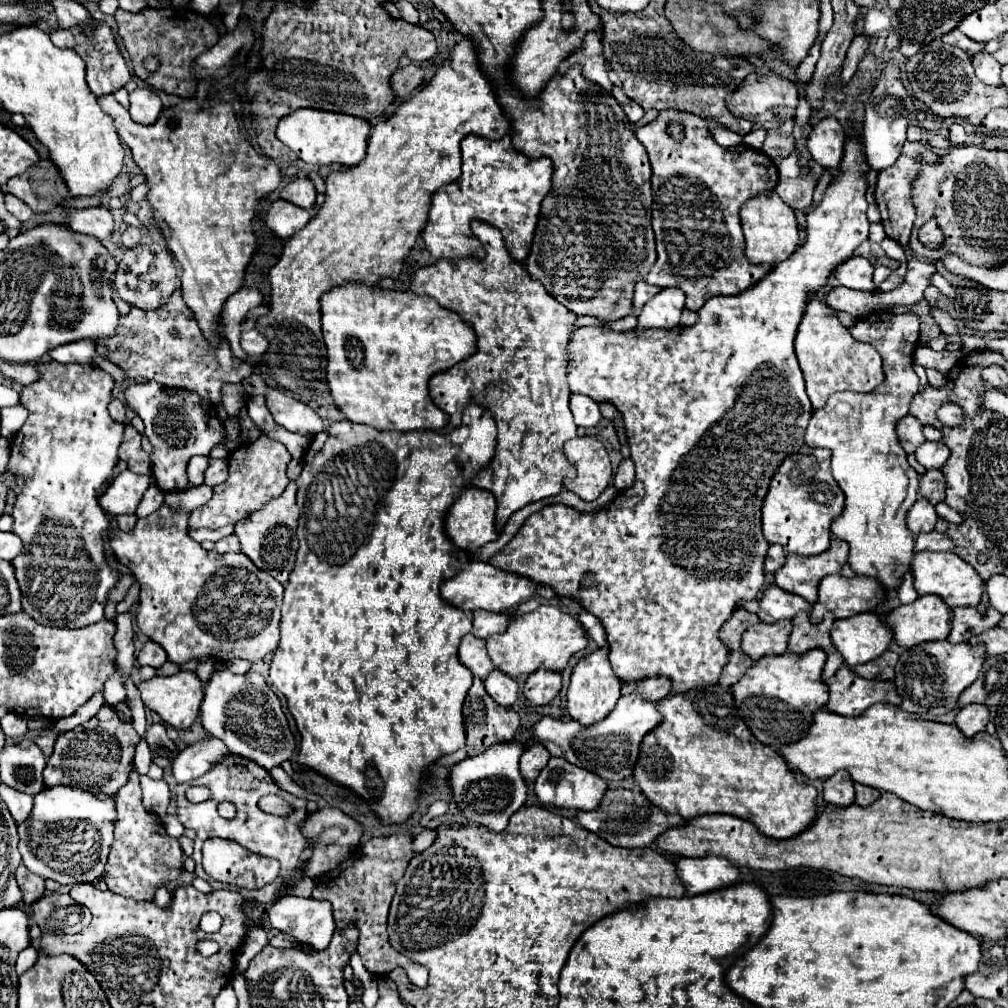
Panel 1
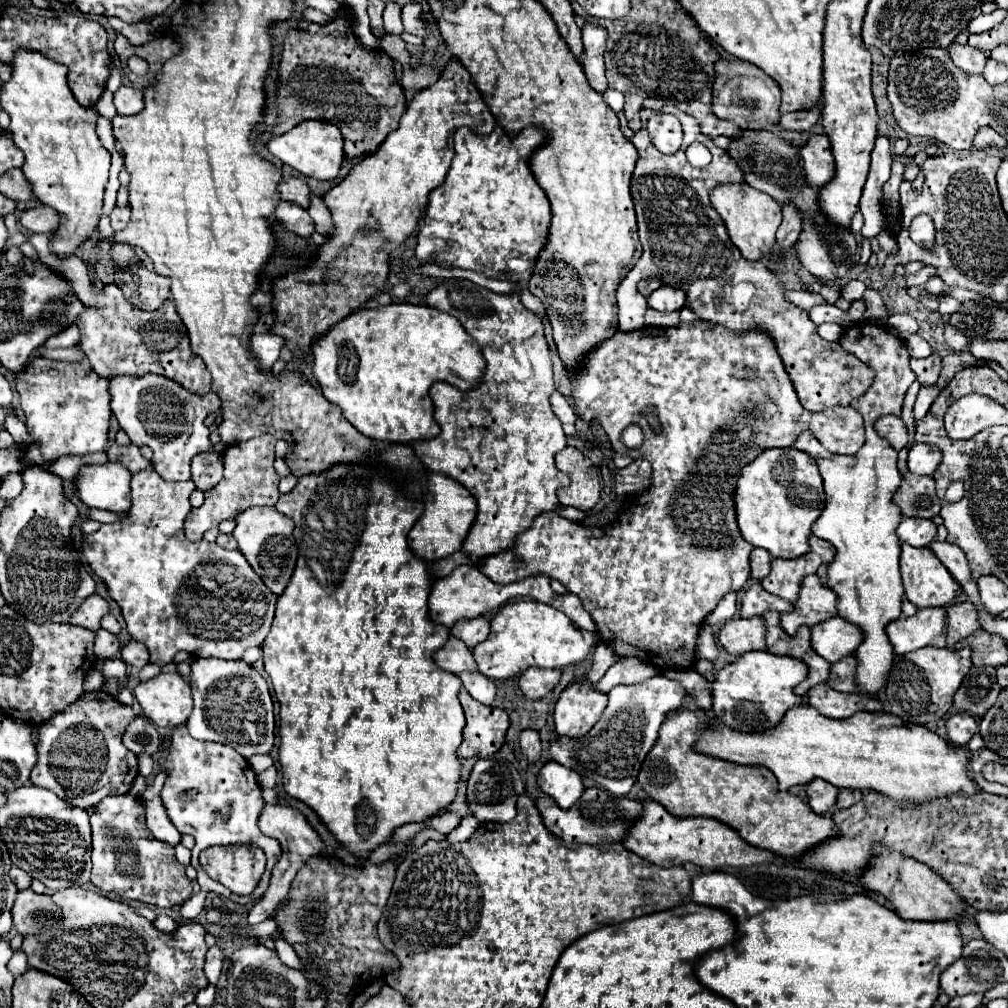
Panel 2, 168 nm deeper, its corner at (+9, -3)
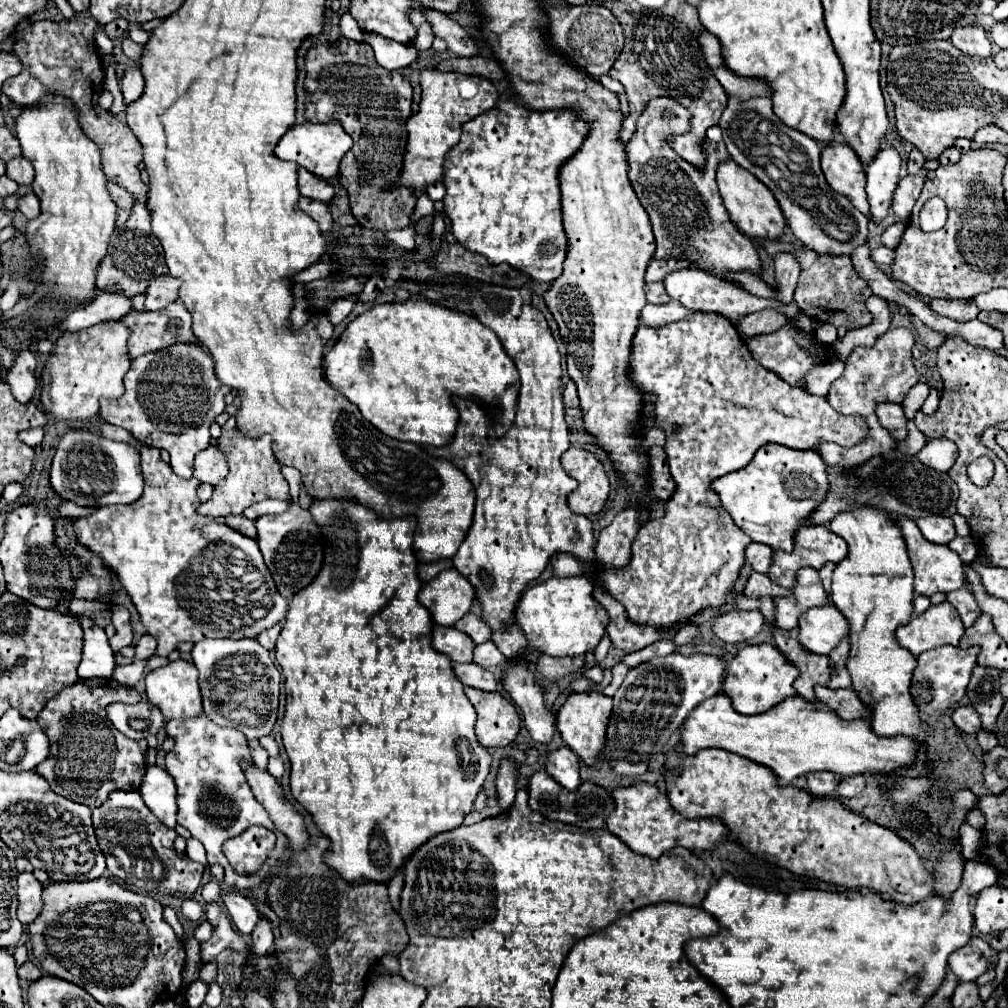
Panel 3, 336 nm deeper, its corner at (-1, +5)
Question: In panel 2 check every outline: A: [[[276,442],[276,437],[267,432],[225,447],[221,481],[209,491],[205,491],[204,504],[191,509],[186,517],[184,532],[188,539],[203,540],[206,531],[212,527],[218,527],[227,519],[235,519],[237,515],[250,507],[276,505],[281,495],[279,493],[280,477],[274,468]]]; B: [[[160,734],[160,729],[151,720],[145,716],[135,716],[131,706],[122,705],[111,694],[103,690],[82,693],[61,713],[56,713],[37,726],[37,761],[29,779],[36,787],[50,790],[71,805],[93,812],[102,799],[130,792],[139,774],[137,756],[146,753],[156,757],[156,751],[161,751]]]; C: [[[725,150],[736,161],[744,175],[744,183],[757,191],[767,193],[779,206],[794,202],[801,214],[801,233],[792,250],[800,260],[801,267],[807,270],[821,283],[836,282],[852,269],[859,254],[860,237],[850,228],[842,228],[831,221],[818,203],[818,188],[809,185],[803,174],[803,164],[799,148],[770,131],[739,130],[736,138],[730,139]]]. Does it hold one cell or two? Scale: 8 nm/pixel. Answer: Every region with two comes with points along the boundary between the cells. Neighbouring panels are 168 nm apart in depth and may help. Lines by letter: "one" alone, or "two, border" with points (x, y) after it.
A: one
B: two, border (135, 716), (123, 729), (121, 742), (137, 755)
C: one

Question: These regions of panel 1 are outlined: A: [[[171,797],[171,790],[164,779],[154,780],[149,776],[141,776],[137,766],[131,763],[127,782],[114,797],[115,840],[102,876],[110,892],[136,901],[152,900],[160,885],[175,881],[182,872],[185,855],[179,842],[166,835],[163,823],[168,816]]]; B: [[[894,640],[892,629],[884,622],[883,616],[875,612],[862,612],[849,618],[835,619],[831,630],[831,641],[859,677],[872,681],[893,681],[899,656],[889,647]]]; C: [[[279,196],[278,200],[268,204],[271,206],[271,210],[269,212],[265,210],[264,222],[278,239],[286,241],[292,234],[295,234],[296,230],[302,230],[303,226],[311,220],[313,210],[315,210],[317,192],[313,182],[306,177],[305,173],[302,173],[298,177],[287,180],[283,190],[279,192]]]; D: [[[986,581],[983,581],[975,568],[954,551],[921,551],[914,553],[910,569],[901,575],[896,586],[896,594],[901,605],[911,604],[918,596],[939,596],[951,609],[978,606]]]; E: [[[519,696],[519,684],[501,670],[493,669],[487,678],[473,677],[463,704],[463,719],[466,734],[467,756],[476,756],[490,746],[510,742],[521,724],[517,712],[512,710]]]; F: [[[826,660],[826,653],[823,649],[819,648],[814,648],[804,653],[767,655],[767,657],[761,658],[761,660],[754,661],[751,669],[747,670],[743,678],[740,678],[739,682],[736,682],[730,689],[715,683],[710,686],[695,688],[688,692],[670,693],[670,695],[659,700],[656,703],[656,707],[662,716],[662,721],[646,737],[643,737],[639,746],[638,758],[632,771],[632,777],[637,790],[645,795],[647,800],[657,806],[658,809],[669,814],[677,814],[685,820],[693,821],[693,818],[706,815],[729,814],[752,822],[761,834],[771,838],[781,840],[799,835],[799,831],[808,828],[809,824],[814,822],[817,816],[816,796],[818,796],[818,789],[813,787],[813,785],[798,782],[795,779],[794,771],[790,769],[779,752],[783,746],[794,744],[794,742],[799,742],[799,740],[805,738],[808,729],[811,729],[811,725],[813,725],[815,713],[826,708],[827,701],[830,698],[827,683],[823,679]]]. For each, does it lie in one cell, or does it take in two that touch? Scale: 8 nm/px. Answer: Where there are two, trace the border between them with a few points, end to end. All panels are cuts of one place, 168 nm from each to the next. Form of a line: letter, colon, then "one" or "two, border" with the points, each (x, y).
A: two, border (142, 776), (139, 779), (142, 805), (162, 822)
B: two, border (888, 650), (871, 661), (864, 661), (852, 667)
C: two, border (280, 198), (296, 205), (312, 212)
D: two, border (911, 569), (914, 590), (919, 595)
E: two, border (484, 680), (482, 682), (484, 689), (498, 703), (505, 707), (511, 707)
F: two, border (730, 689), (729, 691), (733, 696), (737, 713), (746, 727), (760, 741), (778, 752)

